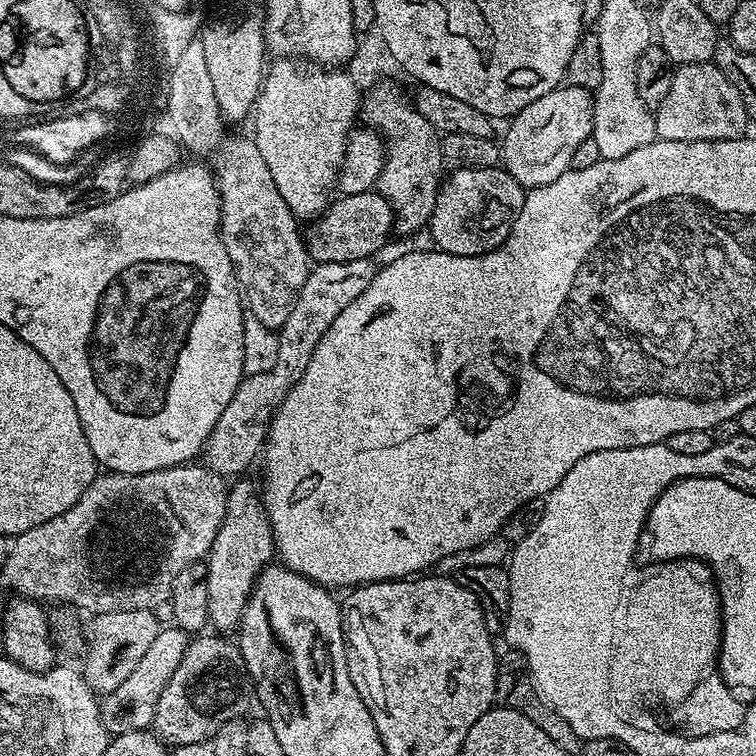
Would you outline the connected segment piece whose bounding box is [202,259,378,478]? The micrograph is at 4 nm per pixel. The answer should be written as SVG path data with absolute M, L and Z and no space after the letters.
M371 259L354 262L326 262L316 264L309 271L306 282L290 310L290 318L286 318L286 322L278 330L278 359L275 360L274 366L265 368L263 372L249 371L240 381L238 390L234 390L234 398L230 398L226 410L222 410L222 418L218 418L214 430L210 430L210 438L204 445L202 453L203 465L209 471L225 478L230 478L232 474L238 476L245 473L242 471L253 462L255 457L256 459L259 457L268 437L268 427L272 424L272 419L276 416L276 411L286 398L286 394L296 385L298 378L302 378L302 374L306 372L306 366L310 364L310 358L314 354L314 346L322 342L322 334L330 330L330 322L334 322L334 318L338 318L338 314L342 314L342 310L346 310L346 306L350 306L350 302L354 302L354 298L358 298L358 294L362 294L362 290L366 290L366 286L370 286L370 282L376 277L378 268L372 263Z

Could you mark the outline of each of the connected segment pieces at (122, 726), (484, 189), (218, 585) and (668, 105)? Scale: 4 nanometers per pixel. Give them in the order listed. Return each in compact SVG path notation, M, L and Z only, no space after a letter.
M175 626L161 627L160 632L150 642L146 654L136 660L134 670L130 670L129 676L110 695L99 701L100 717L112 736L121 736L127 732L142 732L152 728L152 720L156 717L158 698L168 682L174 670L182 662L190 643L189 633Z
M503 167L466 170L458 168L443 177L436 191L430 233L437 249L455 256L481 256L494 250L510 234L522 206L526 189Z
M237 479L228 489L228 509L222 518L218 534L206 557L206 594L208 595L208 623L213 629L235 629L240 623L244 607L260 571L273 559L274 541L268 512L261 499L262 492L252 480Z
M714 62L679 65L672 73L669 92L655 108L654 115L657 137L670 142L739 140L750 127L746 102L742 102L738 86Z

